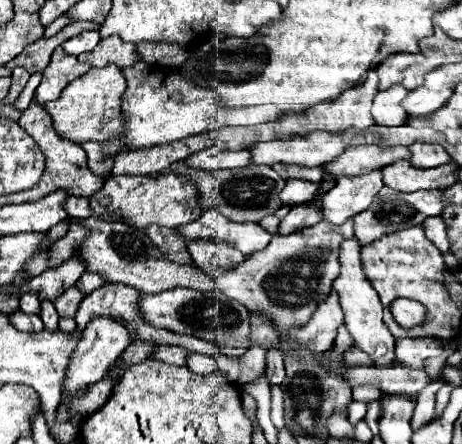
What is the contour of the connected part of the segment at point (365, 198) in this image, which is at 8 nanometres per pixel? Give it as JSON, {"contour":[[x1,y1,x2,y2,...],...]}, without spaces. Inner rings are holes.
{"contour":[[380,171,362,177,336,179,336,185,322,195,322,219,332,225,342,225,346,219,366,211,374,199,374,193,378,193,382,185]]}

